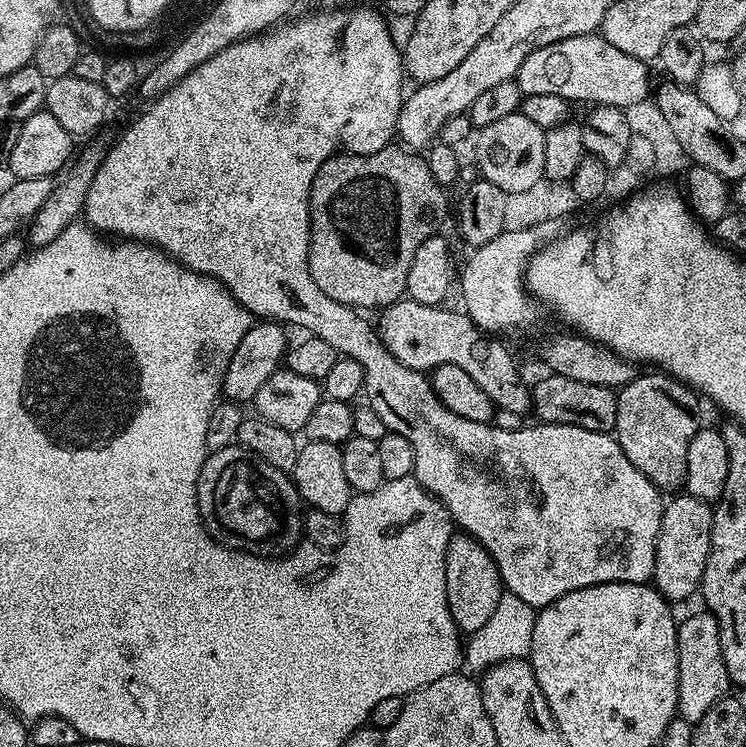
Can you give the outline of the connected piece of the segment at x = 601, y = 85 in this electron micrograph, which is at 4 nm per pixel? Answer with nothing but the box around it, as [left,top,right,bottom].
[515,36,649,110]

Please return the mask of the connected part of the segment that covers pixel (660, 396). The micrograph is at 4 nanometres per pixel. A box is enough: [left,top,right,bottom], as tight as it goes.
[614,375,698,494]

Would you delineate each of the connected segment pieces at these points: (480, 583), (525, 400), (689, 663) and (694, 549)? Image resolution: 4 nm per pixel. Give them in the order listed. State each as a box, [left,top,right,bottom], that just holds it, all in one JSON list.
[[446,534,505,634],[378,298,532,412],[676,610,730,726],[651,494,712,602]]

